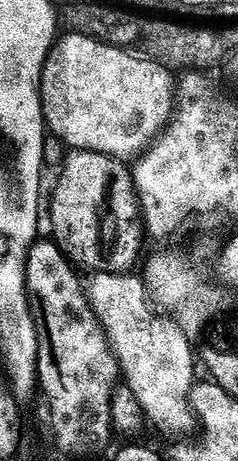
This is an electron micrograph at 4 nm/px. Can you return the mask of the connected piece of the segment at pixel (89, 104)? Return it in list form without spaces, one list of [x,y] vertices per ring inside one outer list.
[[[75,34],[65,39],[63,36],[53,47],[40,78],[40,100],[44,106],[47,130],[51,134],[53,131],[65,143],[65,148],[119,156],[120,147],[126,146],[132,139],[132,126],[142,122],[147,115],[154,114],[164,102],[169,102],[172,91],[169,68],[131,50],[100,43],[90,35]]]

